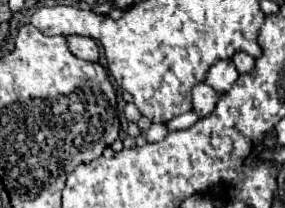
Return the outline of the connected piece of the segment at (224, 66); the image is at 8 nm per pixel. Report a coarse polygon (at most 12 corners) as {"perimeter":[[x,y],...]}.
{"perimeter":[[218,60],[206,74],[206,84],[218,94],[238,78],[232,60]]}

